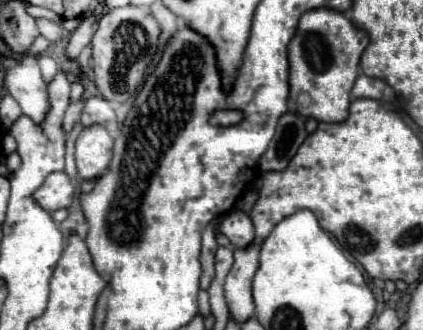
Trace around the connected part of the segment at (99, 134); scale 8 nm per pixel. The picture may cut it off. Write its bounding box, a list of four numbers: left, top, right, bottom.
[75,125,113,179]

